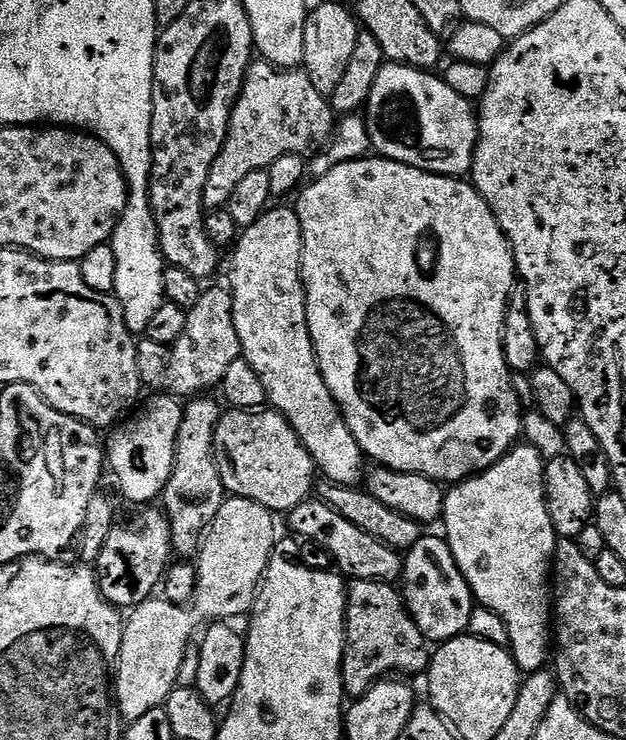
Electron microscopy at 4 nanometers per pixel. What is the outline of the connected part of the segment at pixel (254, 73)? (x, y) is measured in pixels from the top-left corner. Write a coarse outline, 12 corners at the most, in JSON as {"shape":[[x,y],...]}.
{"shape":[[253,59],[205,209],[246,174],[315,153],[338,123],[307,71]]}

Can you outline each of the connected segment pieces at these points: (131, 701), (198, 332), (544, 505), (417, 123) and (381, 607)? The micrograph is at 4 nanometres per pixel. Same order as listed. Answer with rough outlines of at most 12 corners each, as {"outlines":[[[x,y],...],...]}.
{"outlines":[[[229,495],[204,534],[190,606],[127,613],[121,721],[163,705],[199,624],[251,613],[278,539]],[[205,287],[162,377],[177,398],[208,394],[241,359],[232,294]],[[545,457],[447,489],[443,535],[521,673],[554,640]],[[385,63],[366,105],[381,157],[464,178],[473,101]],[[352,580],[344,614],[345,693],[423,673],[430,644],[404,597]]]}

